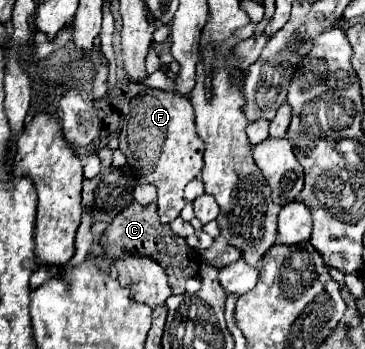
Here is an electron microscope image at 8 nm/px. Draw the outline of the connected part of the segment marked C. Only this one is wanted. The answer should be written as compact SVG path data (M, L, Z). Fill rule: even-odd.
M129 204L125 210L117 214L117 218L105 228L99 244L103 246L103 254L109 256L111 260L117 260L123 252L135 252L139 256L149 256L155 262L159 262L163 268L167 268L169 276L169 286L173 294L183 294L185 292L185 282L193 276L197 276L199 266L201 266L201 256L197 250L193 250L183 238L175 236L169 226L163 226L157 220L157 206L139 206L139 204Z

